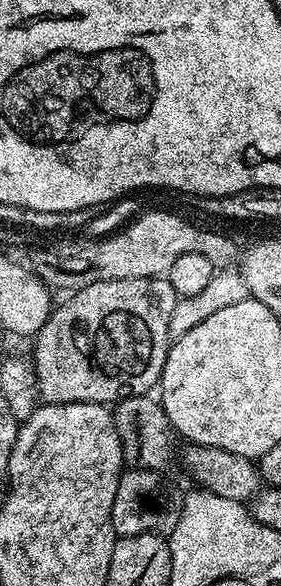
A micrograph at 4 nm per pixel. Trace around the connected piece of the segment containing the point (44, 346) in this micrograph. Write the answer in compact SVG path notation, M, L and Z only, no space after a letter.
M169 278L100 281L77 288L71 295L74 295L71 299L51 310L48 321L32 339L32 366L39 396L47 403L114 405L130 395L147 394L150 386L159 382L170 314L180 298L172 289Z

